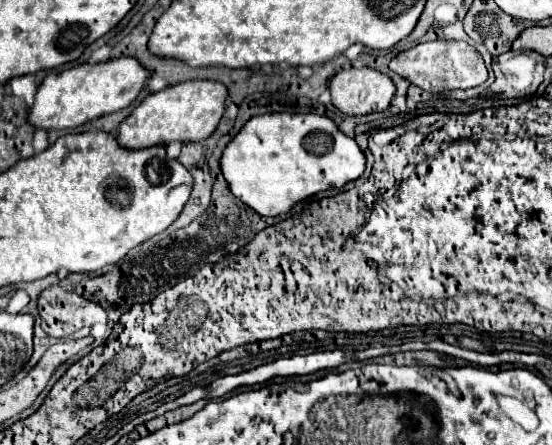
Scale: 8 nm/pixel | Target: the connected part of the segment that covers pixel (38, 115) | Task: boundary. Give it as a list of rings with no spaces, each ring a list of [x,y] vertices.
[[[119,57],[119,59],[111,59],[97,65],[83,63],[67,71],[49,73],[41,81],[35,93],[35,101],[29,107],[27,121],[35,129],[45,129],[45,131],[73,129],[73,127],[85,125],[101,115],[109,115],[129,107],[137,99],[147,79],[149,79],[149,71],[133,57]]]

